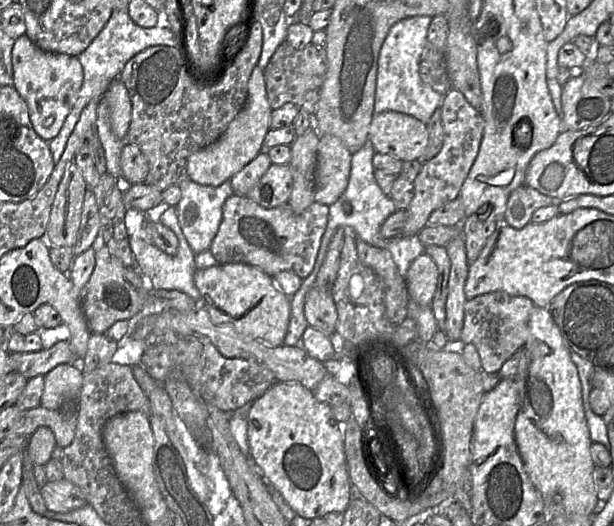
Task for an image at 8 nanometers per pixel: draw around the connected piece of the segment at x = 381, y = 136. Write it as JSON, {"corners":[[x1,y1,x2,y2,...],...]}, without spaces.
{"corners":[[396,111,374,113,368,140,376,153,387,154,401,161,418,160,429,140,426,125,408,114]]}

